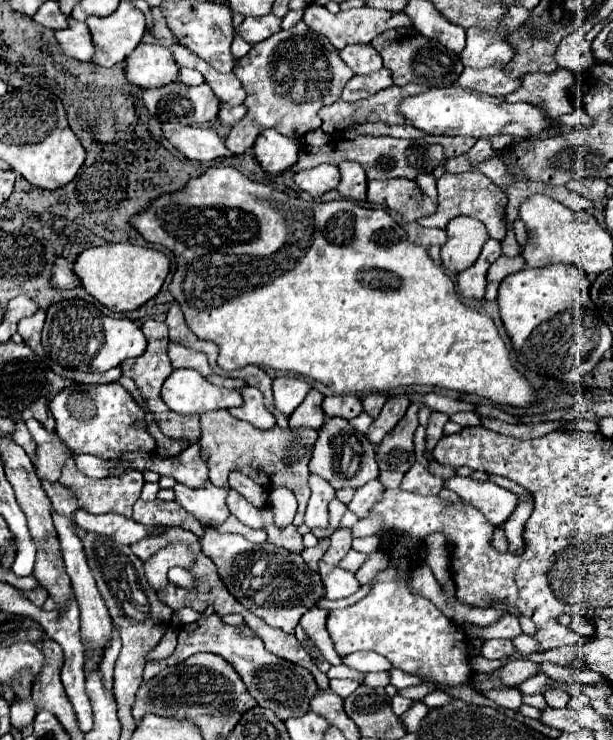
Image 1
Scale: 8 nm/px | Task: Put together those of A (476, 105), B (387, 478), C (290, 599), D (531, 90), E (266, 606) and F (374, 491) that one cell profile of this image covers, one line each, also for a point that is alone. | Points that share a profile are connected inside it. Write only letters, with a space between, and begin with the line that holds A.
A
B
C E
D
F

